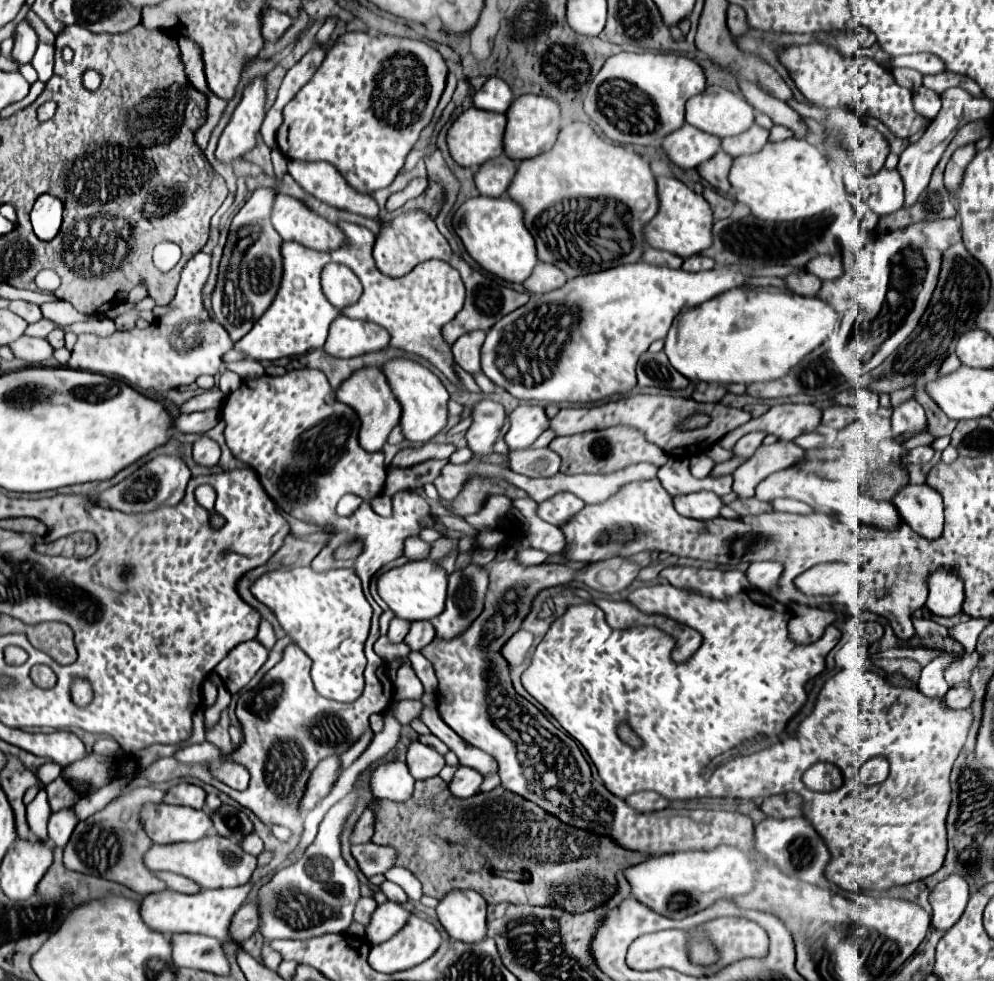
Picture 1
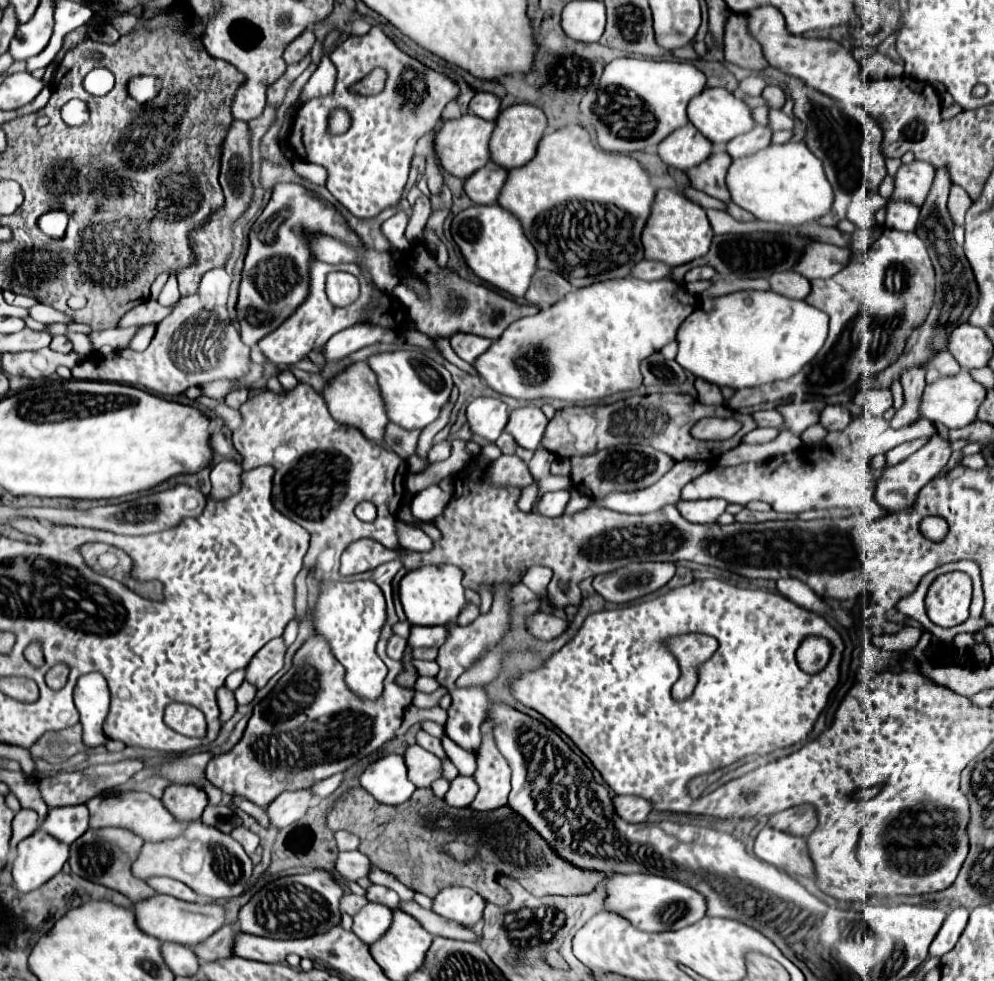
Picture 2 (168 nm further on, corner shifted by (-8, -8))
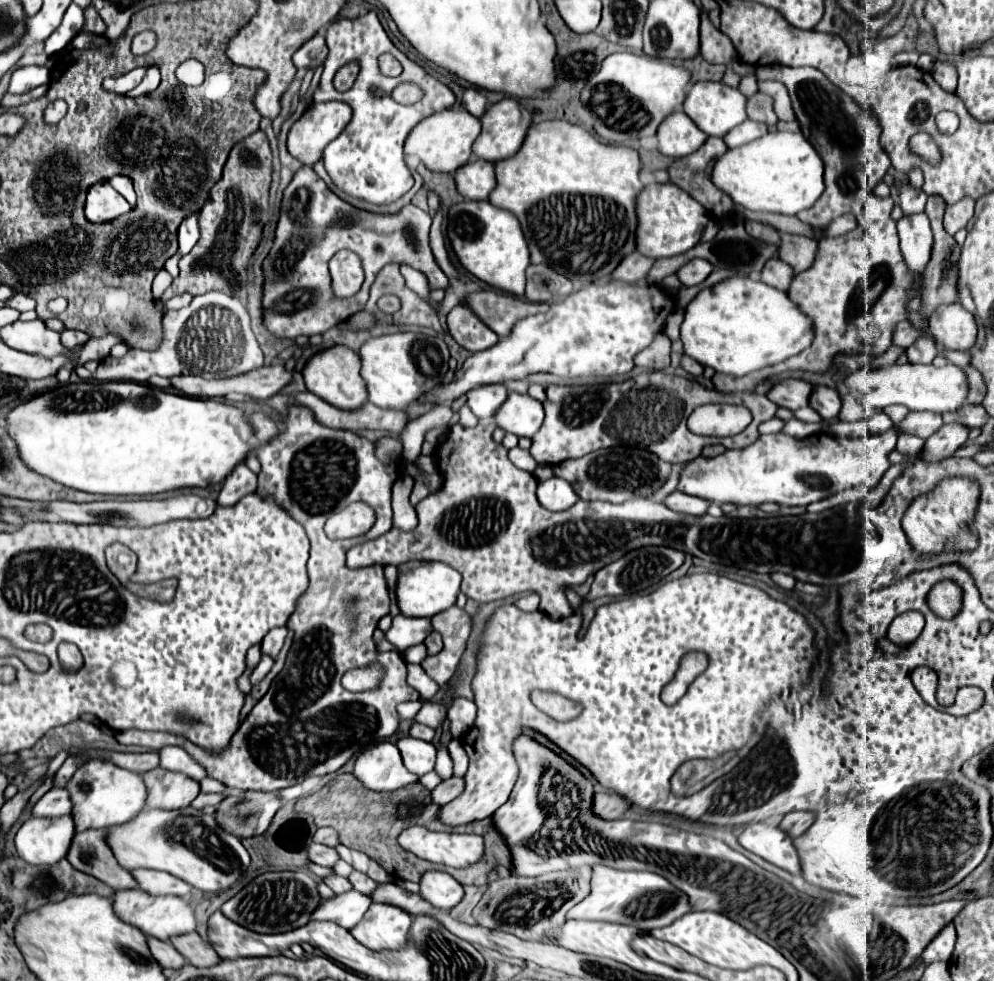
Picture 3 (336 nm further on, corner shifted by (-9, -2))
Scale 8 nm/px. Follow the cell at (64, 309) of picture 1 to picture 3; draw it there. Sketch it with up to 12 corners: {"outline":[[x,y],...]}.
{"outline":[[24,293],[6,301],[16,311],[32,311],[36,301]]}

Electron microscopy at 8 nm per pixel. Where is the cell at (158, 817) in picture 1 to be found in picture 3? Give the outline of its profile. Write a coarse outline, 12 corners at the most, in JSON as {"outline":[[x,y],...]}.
{"outline":[[90,759],[68,781],[76,831],[146,809],[138,773]]}

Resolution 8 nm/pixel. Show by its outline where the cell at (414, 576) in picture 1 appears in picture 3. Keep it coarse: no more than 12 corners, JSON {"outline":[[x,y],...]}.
{"outline":[[448,563],[398,565],[398,607],[432,617],[456,603],[462,575]]}

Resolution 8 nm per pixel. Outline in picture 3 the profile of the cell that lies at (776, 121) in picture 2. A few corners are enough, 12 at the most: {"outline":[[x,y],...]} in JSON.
{"outline":[[764,93],[748,99],[746,113],[752,121],[776,125],[772,99]]}

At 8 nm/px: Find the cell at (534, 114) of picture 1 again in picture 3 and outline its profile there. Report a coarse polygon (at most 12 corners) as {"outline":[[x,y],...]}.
{"outline":[[514,97],[490,105],[472,151],[496,163],[520,151],[532,113]]}

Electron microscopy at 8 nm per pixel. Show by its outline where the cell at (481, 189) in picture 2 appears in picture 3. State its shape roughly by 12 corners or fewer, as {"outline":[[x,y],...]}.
{"outline":[[472,159],[456,171],[462,197],[488,199],[494,163]]}

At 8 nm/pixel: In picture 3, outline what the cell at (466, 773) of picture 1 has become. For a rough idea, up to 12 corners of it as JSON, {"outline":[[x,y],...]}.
{"outline":[[450,777],[432,791],[432,801],[446,805],[464,791],[462,777]]}

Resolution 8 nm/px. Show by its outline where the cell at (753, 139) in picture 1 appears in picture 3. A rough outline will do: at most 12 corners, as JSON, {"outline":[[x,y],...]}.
{"outline":[[746,119],[724,135],[732,147],[746,145],[768,133],[764,123]]}

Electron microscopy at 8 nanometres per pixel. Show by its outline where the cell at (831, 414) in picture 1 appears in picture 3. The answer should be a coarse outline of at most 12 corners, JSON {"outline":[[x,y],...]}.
{"outline":[[816,385],[810,407],[824,421],[838,417],[842,401],[836,389]]}

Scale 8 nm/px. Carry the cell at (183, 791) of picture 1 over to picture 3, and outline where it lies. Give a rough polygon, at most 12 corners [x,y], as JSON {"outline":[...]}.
{"outline":[[156,767],[142,777],[148,809],[184,809],[200,785]]}

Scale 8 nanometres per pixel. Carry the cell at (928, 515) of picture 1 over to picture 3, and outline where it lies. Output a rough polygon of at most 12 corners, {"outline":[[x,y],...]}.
{"outline":[[942,425],[926,439],[920,459],[948,459],[968,439],[968,427]]}

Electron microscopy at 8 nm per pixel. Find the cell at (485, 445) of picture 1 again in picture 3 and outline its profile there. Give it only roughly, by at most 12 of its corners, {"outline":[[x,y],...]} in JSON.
{"outline":[[504,385],[468,391],[468,407],[478,419],[490,419],[502,407]]}

